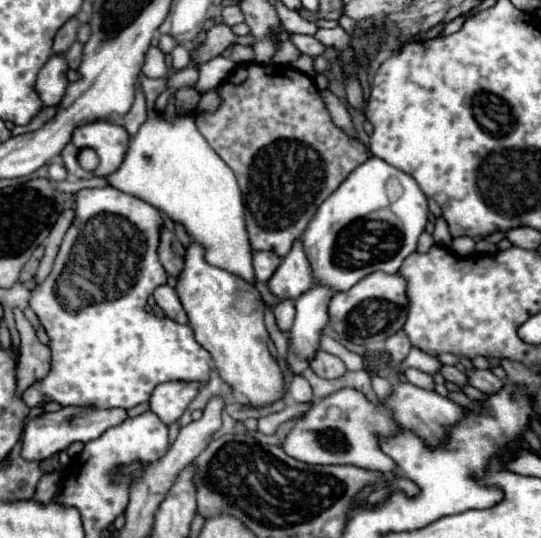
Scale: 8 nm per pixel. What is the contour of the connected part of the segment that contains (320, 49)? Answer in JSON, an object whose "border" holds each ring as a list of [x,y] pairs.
{"border":[[[293,34],[293,36],[291,36],[291,42],[293,42],[303,54],[307,54],[307,56],[311,56],[311,58],[321,56],[321,54],[327,50],[327,46],[321,44],[319,40],[307,40],[307,36],[301,36],[301,34]]]}

